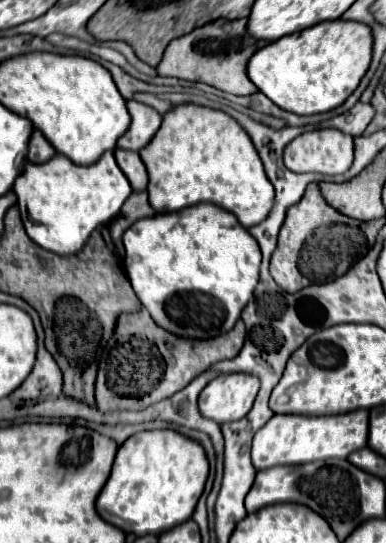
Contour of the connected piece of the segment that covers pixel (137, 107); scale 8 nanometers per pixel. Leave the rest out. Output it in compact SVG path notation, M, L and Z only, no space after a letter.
M127 101L127 109L131 113L131 125L129 131L117 141L117 147L125 151L141 151L161 127L161 115L149 105L137 101Z

